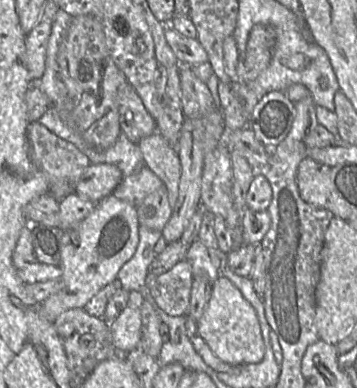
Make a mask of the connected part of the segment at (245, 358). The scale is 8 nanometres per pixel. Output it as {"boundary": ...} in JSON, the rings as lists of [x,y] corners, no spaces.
{"boundary":[[[220,276],[212,283],[209,302],[196,324],[200,336],[212,352],[225,363],[231,365],[257,363],[265,355],[265,344],[255,309],[233,282],[224,276]]]}

